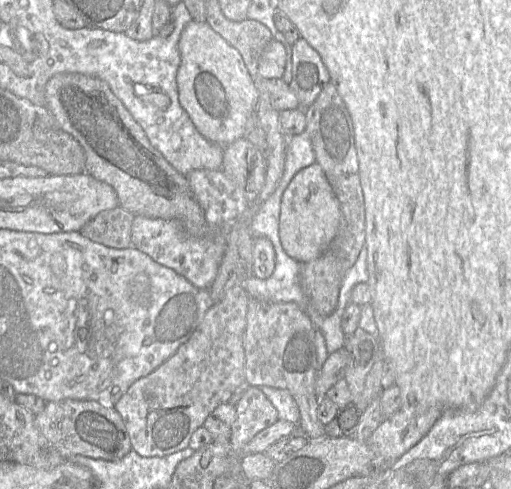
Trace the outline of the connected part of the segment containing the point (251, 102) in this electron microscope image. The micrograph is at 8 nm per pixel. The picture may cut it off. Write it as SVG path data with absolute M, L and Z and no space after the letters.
M194 20L181 33L179 51L178 98L197 130L224 148L244 137L247 122L256 112L259 91L239 51L215 32L207 21Z

